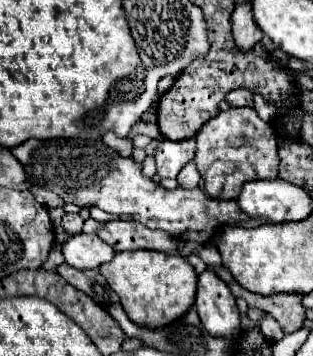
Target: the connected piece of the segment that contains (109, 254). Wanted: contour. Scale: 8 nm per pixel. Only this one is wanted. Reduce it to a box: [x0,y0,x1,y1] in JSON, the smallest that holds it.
[61,234,115,270]

